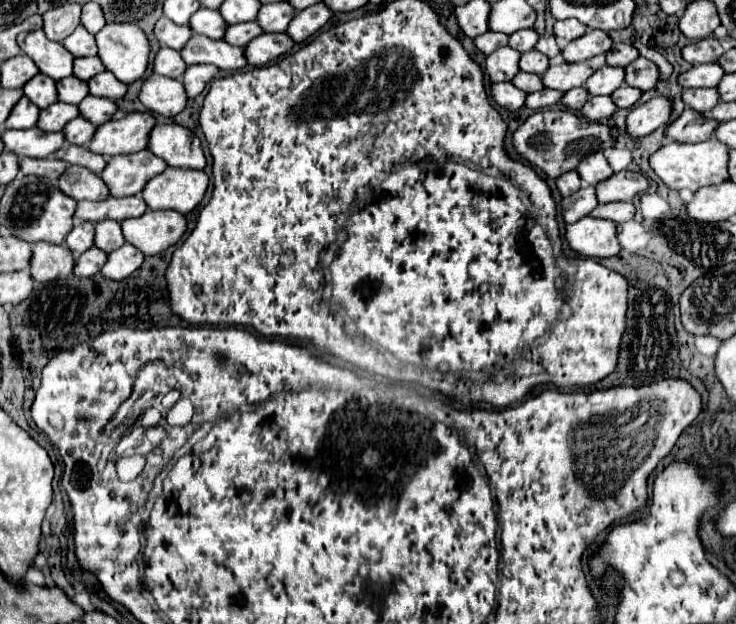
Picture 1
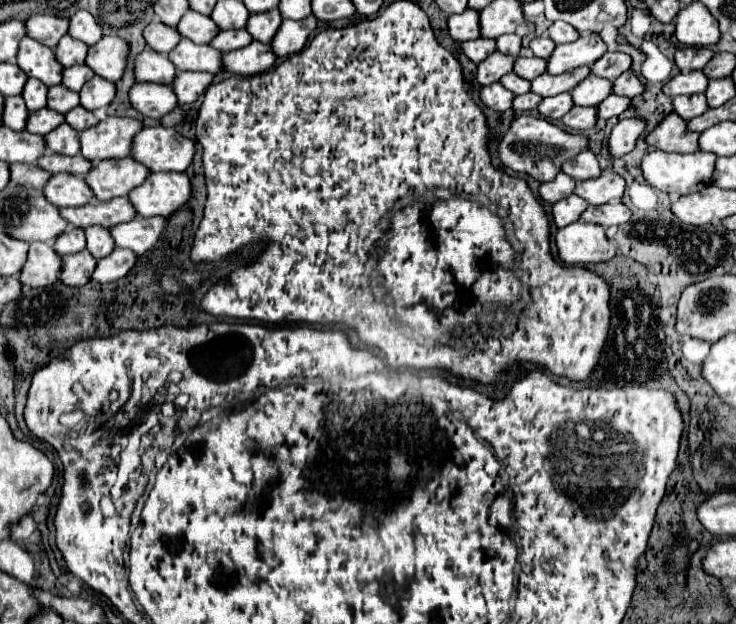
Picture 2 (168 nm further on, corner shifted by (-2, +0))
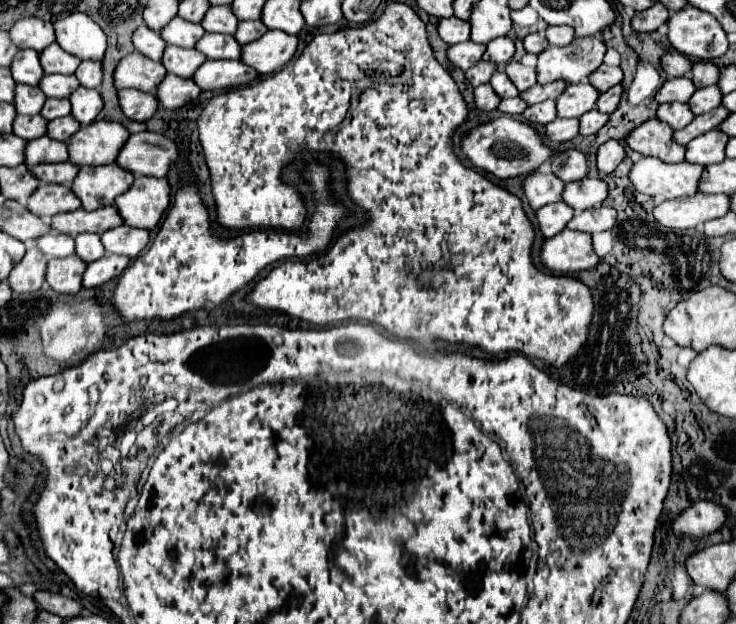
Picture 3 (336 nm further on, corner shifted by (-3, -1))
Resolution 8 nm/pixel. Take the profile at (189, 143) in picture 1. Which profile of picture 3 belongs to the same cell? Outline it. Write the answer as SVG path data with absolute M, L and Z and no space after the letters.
M144 131L128 137L116 163L134 175L164 177L176 159L178 145L170 137Z

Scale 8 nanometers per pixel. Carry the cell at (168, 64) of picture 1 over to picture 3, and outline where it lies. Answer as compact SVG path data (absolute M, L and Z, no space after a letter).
M132 53L118 63L114 71L114 83L116 89L132 87L132 89L154 93L166 73L168 71L160 61L152 61L140 53Z

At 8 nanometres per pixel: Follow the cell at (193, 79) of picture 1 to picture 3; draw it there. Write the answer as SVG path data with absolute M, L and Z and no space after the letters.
M168 73L164 77L164 81L158 85L158 93L156 93L160 105L166 109L178 109L186 101L196 99L198 95L200 95L200 87L196 87L196 83L192 79L182 79L172 73Z

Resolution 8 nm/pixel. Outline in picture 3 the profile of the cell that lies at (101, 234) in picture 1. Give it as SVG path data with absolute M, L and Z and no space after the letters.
M80 233L76 237L76 255L86 261L92 263L96 259L100 259L104 255L104 245L100 243L100 237L96 233Z

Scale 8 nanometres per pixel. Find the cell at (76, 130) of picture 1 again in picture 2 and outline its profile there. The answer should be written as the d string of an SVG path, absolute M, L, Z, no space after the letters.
M67 124L57 126L49 134L43 136L45 146L55 152L55 154L65 154L65 156L75 156L79 154L79 138L77 132L71 130Z

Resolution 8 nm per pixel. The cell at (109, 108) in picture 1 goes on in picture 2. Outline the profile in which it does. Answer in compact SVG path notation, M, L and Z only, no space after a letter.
M77 106L77 108L73 108L65 114L65 124L69 124L73 130L81 132L81 130L87 130L87 128L95 126L97 118L93 116L93 112L81 110L81 106Z

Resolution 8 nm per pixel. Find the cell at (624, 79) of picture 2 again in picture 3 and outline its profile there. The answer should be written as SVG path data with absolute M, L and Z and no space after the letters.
M618 83L616 87L608 89L606 93L602 93L602 95L598 97L598 103L596 103L598 111L602 111L602 113L612 113L612 111L618 107L618 103L620 103L622 93L624 93L624 87L622 87L620 83Z

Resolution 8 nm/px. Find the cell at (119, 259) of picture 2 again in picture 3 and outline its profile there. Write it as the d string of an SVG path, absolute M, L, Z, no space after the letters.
M104 255L102 259L88 265L82 285L84 287L98 287L98 285L118 277L128 265L130 265L130 261L124 255Z

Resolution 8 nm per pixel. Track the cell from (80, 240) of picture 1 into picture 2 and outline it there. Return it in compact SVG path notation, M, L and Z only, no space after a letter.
M69 228L63 234L59 234L59 238L55 238L53 250L57 256L65 256L65 254L75 254L81 252L85 248L83 242L83 230L79 228Z

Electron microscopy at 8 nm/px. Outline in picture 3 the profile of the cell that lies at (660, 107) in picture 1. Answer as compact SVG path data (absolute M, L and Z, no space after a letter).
M610 139L606 141L604 145L600 145L598 149L598 157L596 157L596 167L598 171L602 171L604 175L606 173L612 173L620 161L626 157L626 151L624 151L624 145L616 139Z

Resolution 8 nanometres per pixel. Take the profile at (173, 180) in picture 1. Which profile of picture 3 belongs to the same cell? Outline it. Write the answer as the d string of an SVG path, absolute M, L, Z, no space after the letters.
M136 175L132 187L116 197L116 207L130 227L154 229L162 217L162 211L170 205L168 179L152 179Z

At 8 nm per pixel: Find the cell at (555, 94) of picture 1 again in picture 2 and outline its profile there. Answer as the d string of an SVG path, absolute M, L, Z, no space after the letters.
M521 94L521 96L515 96L513 98L513 110L519 110L519 112L533 112L537 108L537 104L541 102L541 98L537 94Z

